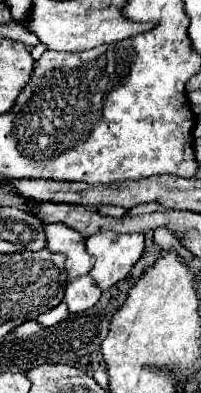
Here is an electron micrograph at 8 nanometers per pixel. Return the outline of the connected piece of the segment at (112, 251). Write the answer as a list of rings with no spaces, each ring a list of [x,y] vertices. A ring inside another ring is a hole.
[[[96,233],[86,239],[86,251],[96,259],[90,275],[100,289],[108,289],[128,277],[142,257],[144,233]]]

